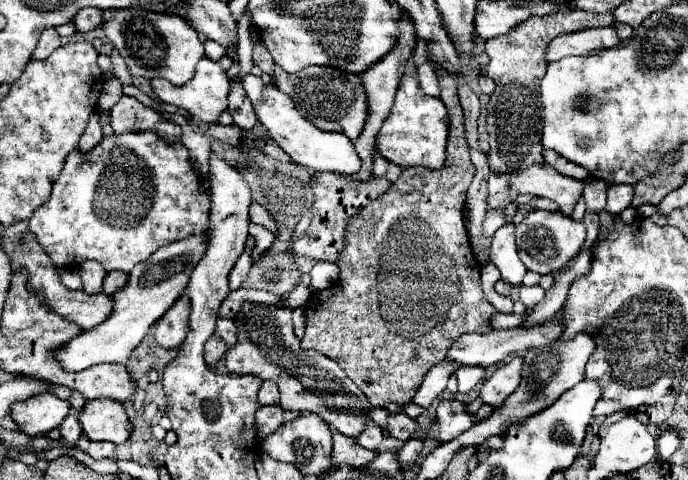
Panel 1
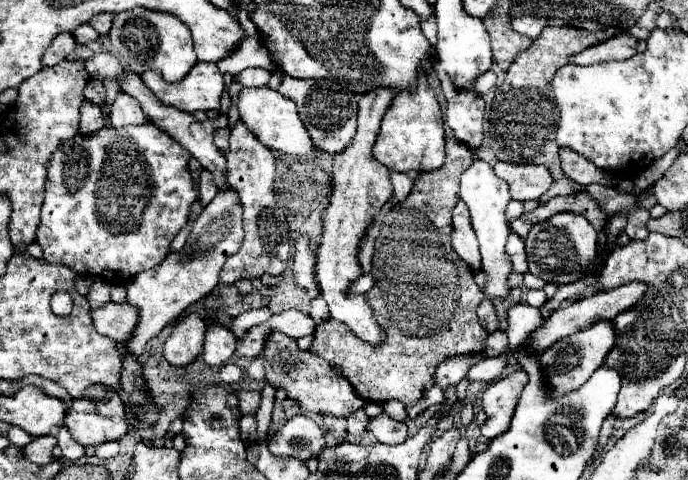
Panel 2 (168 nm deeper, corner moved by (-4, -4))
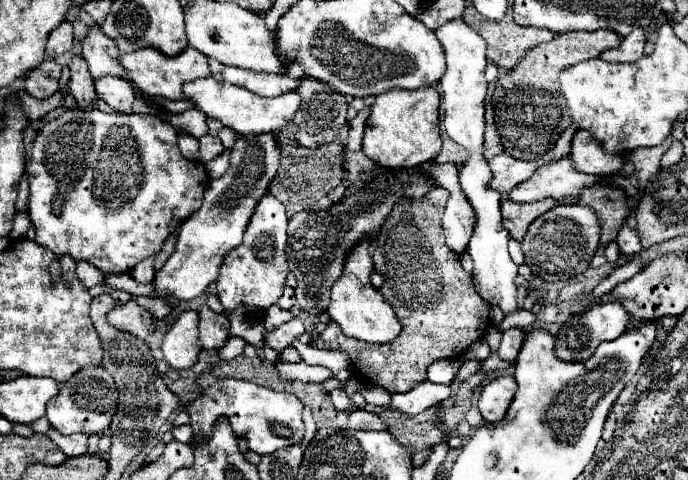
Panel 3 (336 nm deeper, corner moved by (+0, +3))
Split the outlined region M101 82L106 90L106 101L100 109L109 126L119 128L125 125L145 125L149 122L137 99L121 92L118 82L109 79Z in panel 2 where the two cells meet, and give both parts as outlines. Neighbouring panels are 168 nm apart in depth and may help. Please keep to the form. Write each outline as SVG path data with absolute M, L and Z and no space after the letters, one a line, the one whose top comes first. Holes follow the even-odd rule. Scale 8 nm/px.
M103 79L101 80L101 82L103 83L103 86L105 87L106 90L106 101L104 106L102 106L100 109L102 109L103 112L102 115L104 115L105 118L104 121L106 121L108 124L110 119L110 117L108 117L110 113L110 105L112 105L114 99L116 99L116 95L118 95L118 93L121 92L121 90L119 83L116 81Z
M124 92L116 95L116 99L110 105L108 117L110 117L108 125L117 128L125 125L145 125L149 122L137 99Z

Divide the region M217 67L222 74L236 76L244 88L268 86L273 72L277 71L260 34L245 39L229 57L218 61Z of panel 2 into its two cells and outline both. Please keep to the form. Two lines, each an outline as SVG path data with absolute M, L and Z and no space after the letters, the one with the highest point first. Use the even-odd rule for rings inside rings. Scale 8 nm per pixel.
M260 34L252 35L244 40L238 48L226 59L218 61L217 67L222 74L238 76L238 73L249 68L263 68L276 72L277 65L271 59L270 52L263 44Z
M249 68L238 73L237 80L244 88L265 87L272 75L273 72L263 68Z

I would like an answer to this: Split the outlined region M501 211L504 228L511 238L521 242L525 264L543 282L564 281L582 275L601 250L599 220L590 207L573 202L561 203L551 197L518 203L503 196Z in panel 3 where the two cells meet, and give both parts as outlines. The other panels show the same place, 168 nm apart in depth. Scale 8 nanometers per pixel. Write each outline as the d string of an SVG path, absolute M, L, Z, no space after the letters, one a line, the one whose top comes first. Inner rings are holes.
M503 196L501 201L503 226L508 230L511 238L521 242L528 227L536 218L558 205L561 205L561 202L551 197L536 202L518 203Z
M573 202L561 203L538 216L528 227L521 249L525 264L543 282L558 282L582 275L590 267L595 254L600 252L599 220L590 207Z

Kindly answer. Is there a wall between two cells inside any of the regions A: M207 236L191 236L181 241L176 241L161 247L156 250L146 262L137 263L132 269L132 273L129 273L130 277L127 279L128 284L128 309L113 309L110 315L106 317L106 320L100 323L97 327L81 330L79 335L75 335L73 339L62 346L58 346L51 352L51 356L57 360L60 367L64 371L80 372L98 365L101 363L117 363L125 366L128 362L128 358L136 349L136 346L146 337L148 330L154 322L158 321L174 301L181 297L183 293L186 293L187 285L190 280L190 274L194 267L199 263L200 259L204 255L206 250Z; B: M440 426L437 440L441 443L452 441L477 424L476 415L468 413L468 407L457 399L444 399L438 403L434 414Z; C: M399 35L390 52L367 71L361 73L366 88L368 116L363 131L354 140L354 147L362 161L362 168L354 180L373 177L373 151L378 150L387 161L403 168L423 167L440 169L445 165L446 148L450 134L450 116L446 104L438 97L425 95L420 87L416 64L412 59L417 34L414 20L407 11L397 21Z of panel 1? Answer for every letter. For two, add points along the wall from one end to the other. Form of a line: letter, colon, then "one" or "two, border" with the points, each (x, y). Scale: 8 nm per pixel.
A: one
B: one
C: two, border (411, 56), (405, 63), (391, 108), (376, 133), (375, 149)

